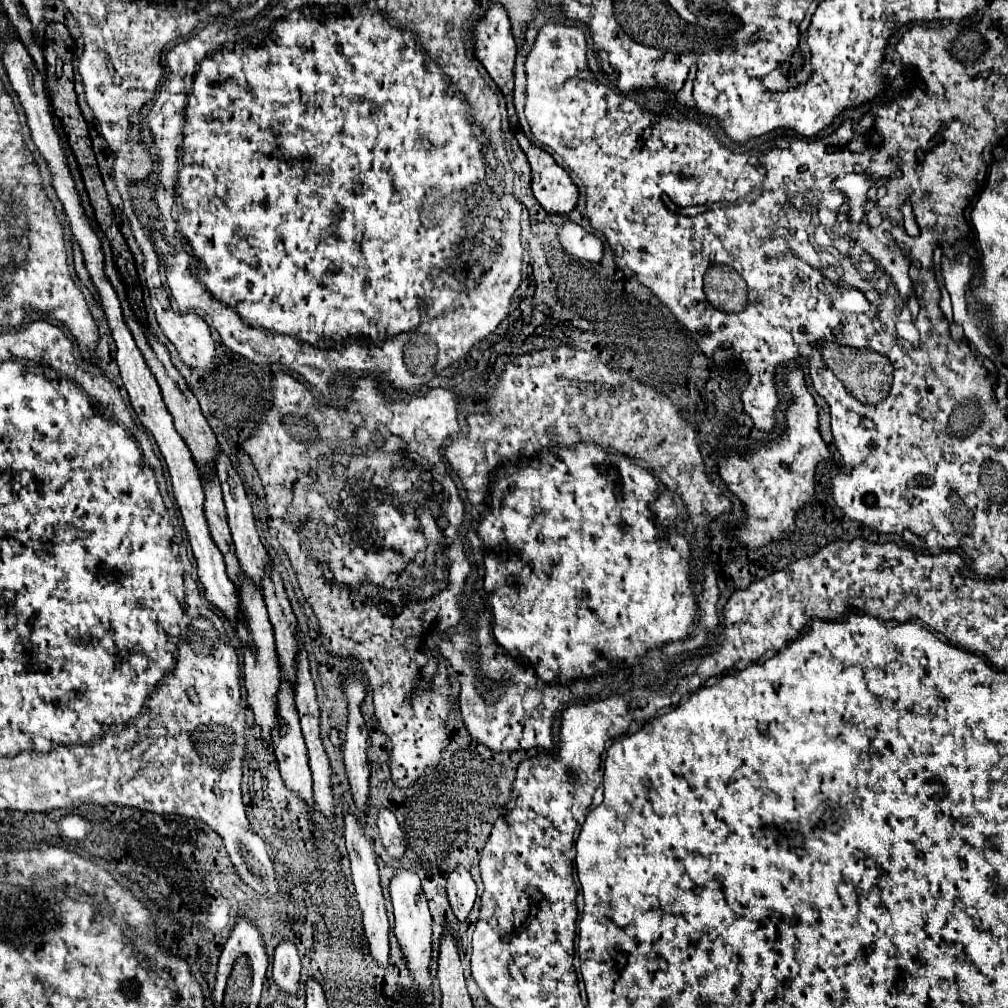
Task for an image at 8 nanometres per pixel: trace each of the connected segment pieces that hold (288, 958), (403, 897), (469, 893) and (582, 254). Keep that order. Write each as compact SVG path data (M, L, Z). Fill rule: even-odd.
M284 939L274 953L274 971L272 977L276 985L284 991L294 993L298 989L298 979L300 979L300 955L296 945L290 939Z
M404 867L394 869L394 877L390 883L390 897L392 897L392 905L394 905L394 935L400 941L402 953L408 959L408 967L414 975L416 985L422 991L422 1003L430 1003L432 1001L432 991L430 991L430 975L428 975L428 965L430 965L430 957L432 957L432 915L428 911L428 903L426 903L426 895L422 891L422 883L420 877L414 871L408 871Z
M458 865L448 875L446 891L448 891L448 899L450 899L450 907L452 907L454 915L458 917L458 921L464 921L470 915L470 909L476 899L476 883L474 883L470 871L466 867Z
M570 219L564 223L560 231L560 243L566 247L566 251L576 255L578 259L586 259L590 263L600 263L604 255L602 241L592 231L584 229L582 225Z

